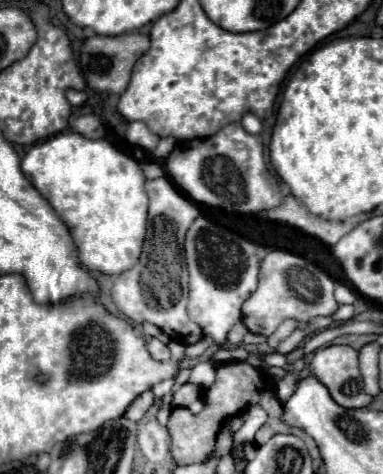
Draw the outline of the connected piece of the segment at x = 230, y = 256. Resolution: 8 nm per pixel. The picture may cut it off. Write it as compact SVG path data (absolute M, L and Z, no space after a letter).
M198 216L186 232L184 254L190 274L188 316L220 346L226 344L228 330L240 320L242 302L256 290L260 258L258 250L254 248L258 246L238 234L228 232L204 216Z

